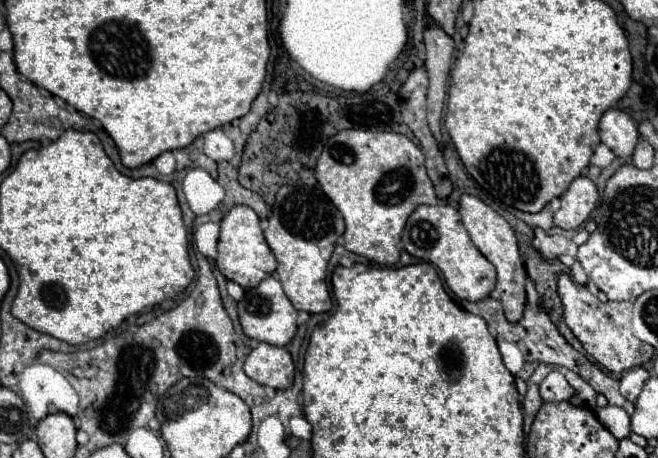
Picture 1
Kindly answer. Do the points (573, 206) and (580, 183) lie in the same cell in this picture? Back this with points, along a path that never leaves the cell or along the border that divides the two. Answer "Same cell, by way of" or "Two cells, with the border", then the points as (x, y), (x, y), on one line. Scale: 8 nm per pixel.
Same cell, by way of (573, 195)

